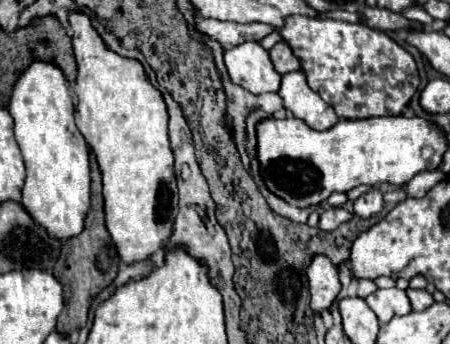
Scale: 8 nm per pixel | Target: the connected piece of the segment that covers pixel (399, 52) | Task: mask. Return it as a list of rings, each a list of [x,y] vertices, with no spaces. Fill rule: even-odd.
[[[287,16],[285,24],[277,28],[281,40],[293,50],[301,62],[301,72],[305,74],[309,86],[333,106],[339,118],[371,118],[371,116],[397,116],[407,106],[411,96],[419,86],[419,72],[413,56],[391,40],[385,32],[377,32],[361,22],[349,24],[339,20],[321,20],[309,16]]]

